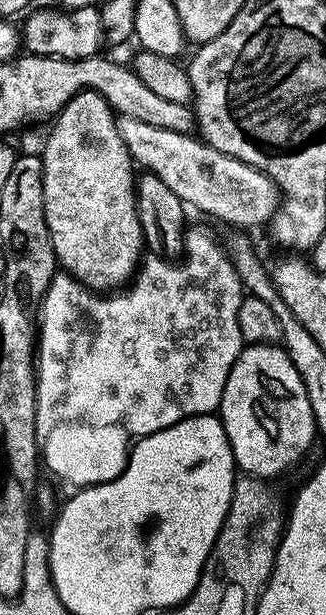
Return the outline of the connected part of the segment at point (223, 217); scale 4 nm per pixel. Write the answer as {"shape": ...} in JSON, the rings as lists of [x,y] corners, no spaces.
{"shape":[[[132,118],[118,119],[121,139],[128,146],[134,161],[144,171],[156,174],[192,211],[200,210],[231,228],[251,232],[254,226],[266,227],[281,205],[281,190],[268,174],[257,168],[217,152],[217,148],[190,134],[169,132],[153,124]]]}

